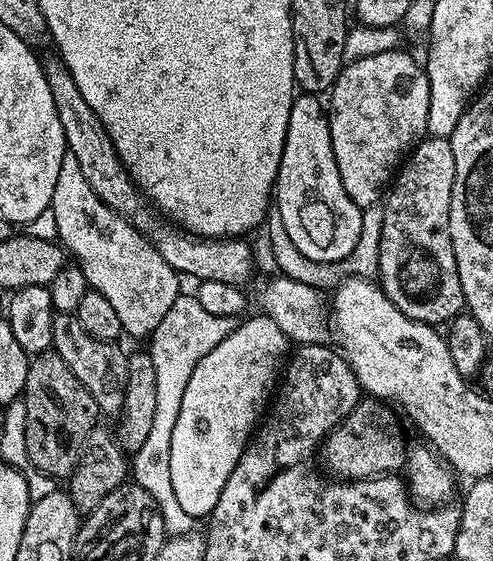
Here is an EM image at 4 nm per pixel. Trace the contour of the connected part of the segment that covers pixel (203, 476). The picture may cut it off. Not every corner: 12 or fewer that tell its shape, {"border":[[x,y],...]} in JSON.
{"border":[[264,315],[198,362],[170,480],[209,517],[251,441],[290,343]]}

